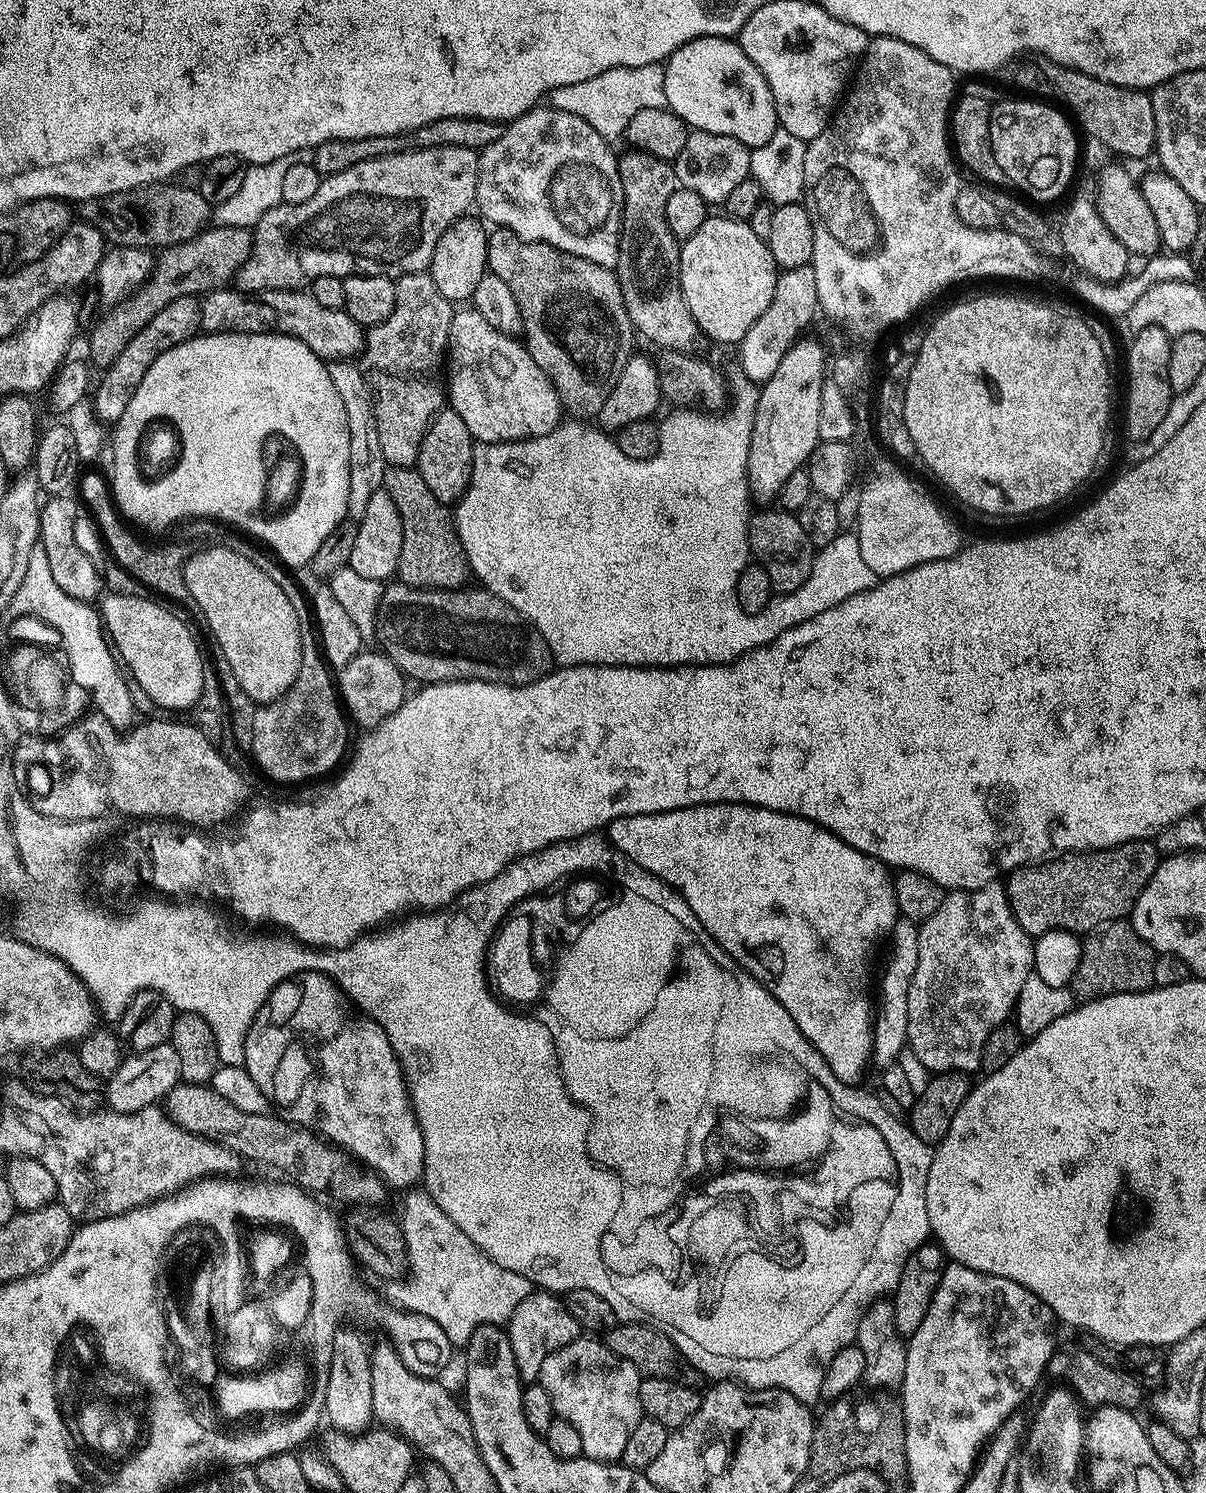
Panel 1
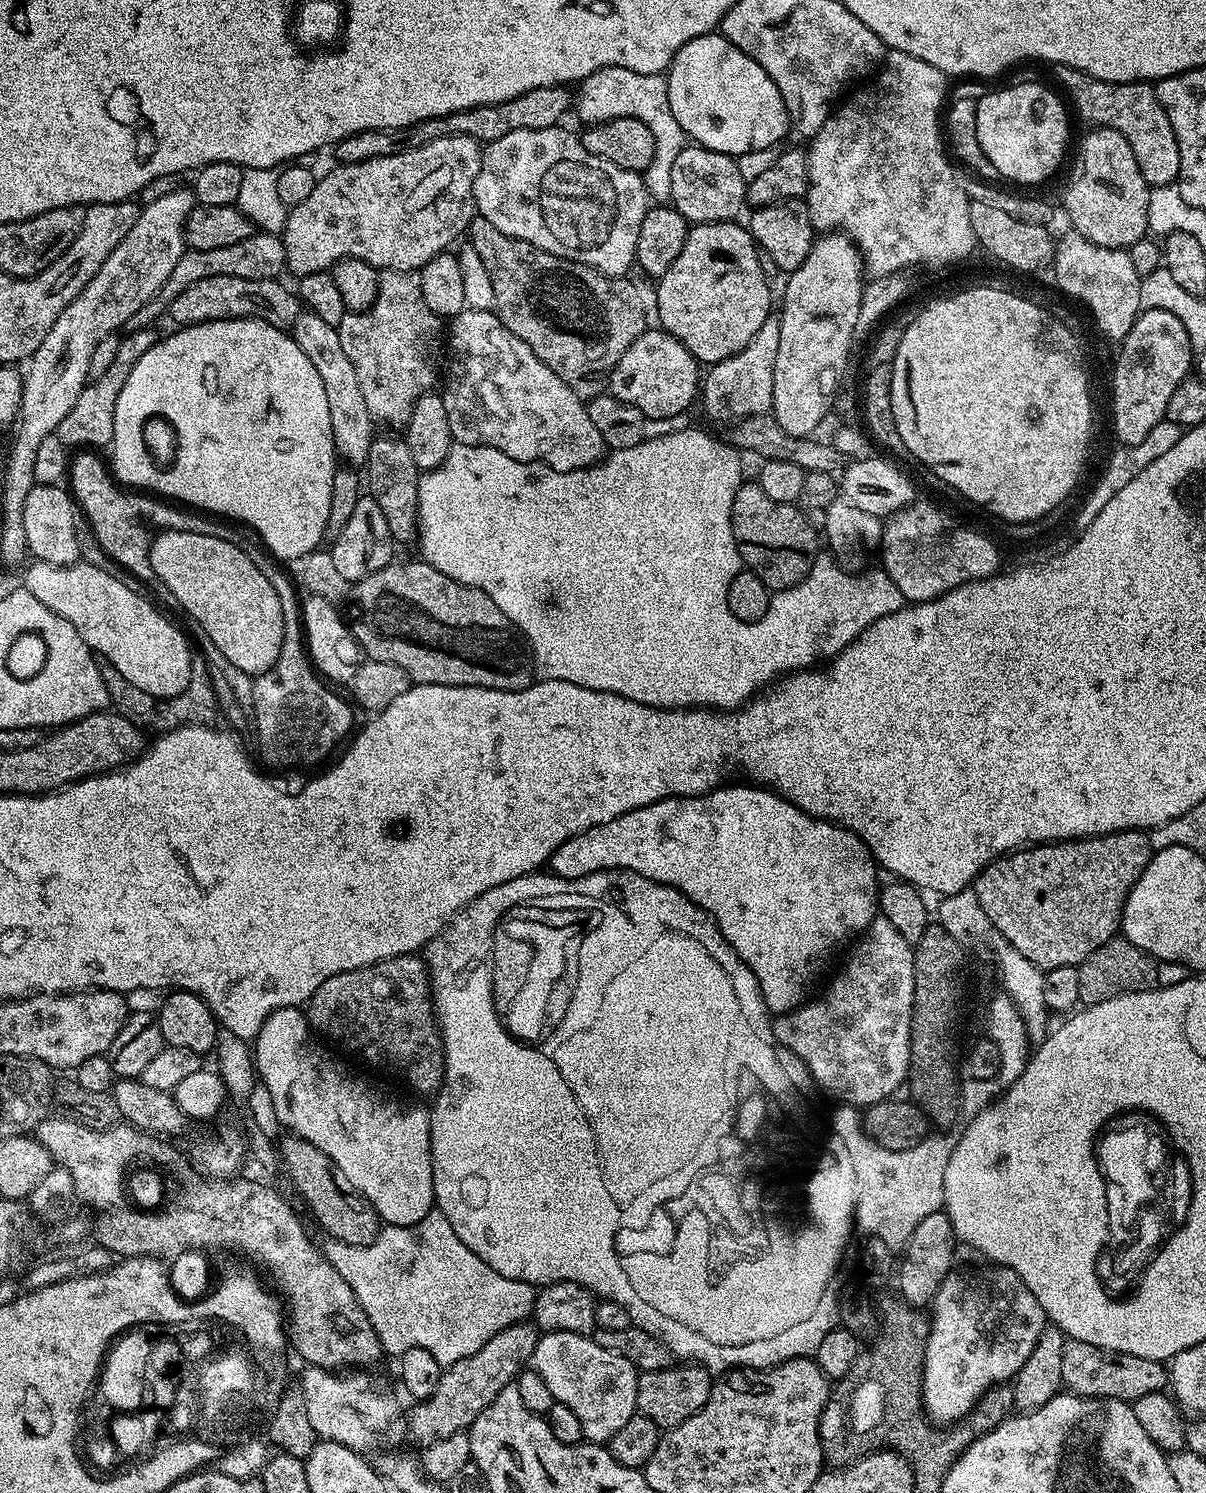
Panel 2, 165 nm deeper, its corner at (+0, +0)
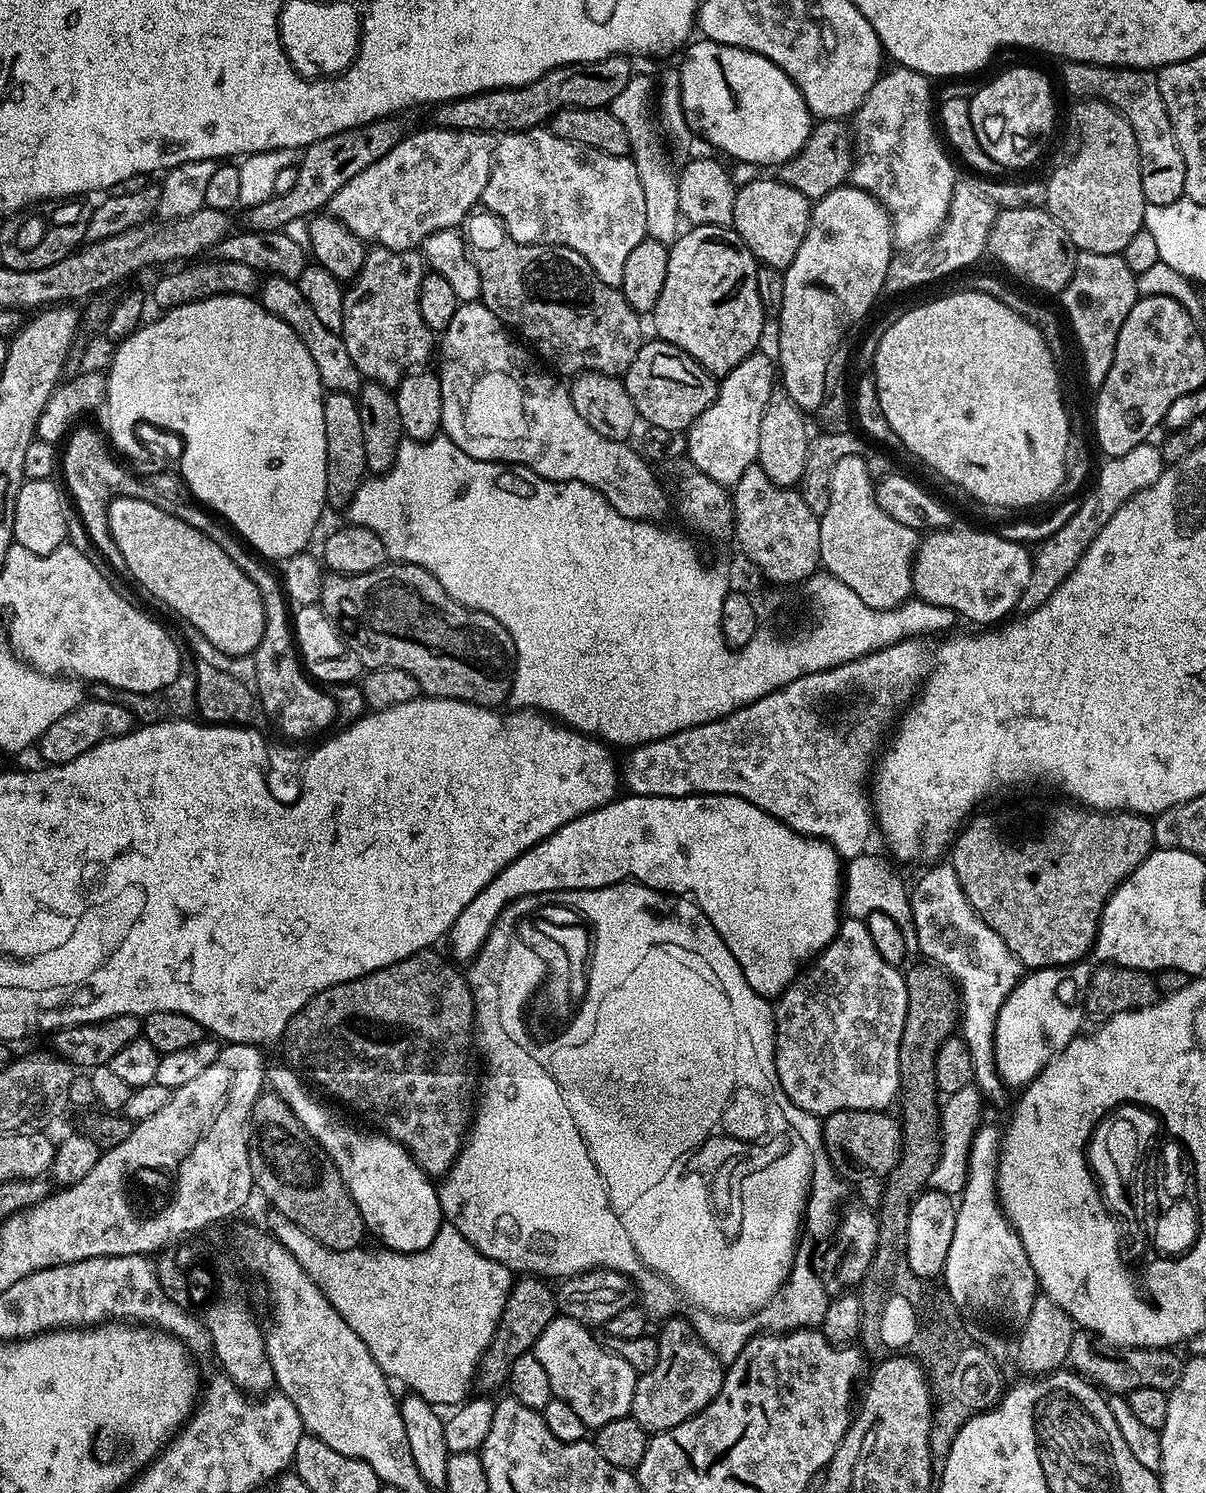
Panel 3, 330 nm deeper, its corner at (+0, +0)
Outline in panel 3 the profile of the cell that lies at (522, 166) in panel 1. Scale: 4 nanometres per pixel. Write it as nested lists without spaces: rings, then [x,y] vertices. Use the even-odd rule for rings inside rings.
[[[544,126],[529,128],[527,132],[510,132],[501,135],[496,140],[496,153],[492,159],[492,169],[490,178],[486,182],[482,204],[500,219],[510,234],[510,238],[514,238],[518,242],[523,244],[561,244],[570,250],[578,250],[578,254],[582,254],[582,258],[586,258],[586,262],[590,262],[592,272],[596,277],[609,284],[611,288],[619,288],[622,282],[622,270],[626,267],[626,258],[630,255],[630,250],[634,250],[634,246],[638,246],[638,242],[645,240],[648,234],[646,230],[646,201],[642,194],[642,182],[638,182],[636,163],[628,156],[611,156],[581,144],[566,142],[555,136],[553,132],[549,132]]]

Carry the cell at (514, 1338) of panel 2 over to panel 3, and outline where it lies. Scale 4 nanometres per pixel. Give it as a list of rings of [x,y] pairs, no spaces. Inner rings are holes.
[[[531,1274],[521,1275],[513,1283],[510,1294],[506,1298],[506,1306],[502,1310],[502,1318],[498,1322],[494,1338],[484,1352],[484,1359],[480,1361],[479,1387],[481,1384],[484,1388],[503,1389],[514,1358],[533,1351],[536,1347],[536,1339],[542,1334],[542,1330],[546,1330],[546,1326],[550,1326],[550,1322],[558,1315],[556,1293],[553,1285],[548,1284],[551,1283]]]

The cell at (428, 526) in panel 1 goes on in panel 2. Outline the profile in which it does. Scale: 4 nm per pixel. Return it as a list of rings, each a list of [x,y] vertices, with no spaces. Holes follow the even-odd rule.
[[[377,435],[370,446],[366,471],[367,495],[382,506],[382,514],[386,514],[386,526],[390,526],[393,541],[397,545],[408,544],[411,540],[413,543],[417,539],[420,523],[418,486],[422,469],[414,462],[407,439]]]

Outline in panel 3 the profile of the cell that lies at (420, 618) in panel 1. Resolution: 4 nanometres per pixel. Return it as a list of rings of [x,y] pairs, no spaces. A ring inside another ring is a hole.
[[[385,562],[357,576],[325,575],[319,607],[327,616],[334,617],[341,636],[356,651],[365,669],[406,670],[420,683],[424,696],[461,700],[483,708],[499,709],[500,703],[511,697],[512,679],[516,676],[516,643],[510,638],[508,627],[498,618],[450,598],[438,578],[418,566]]]

